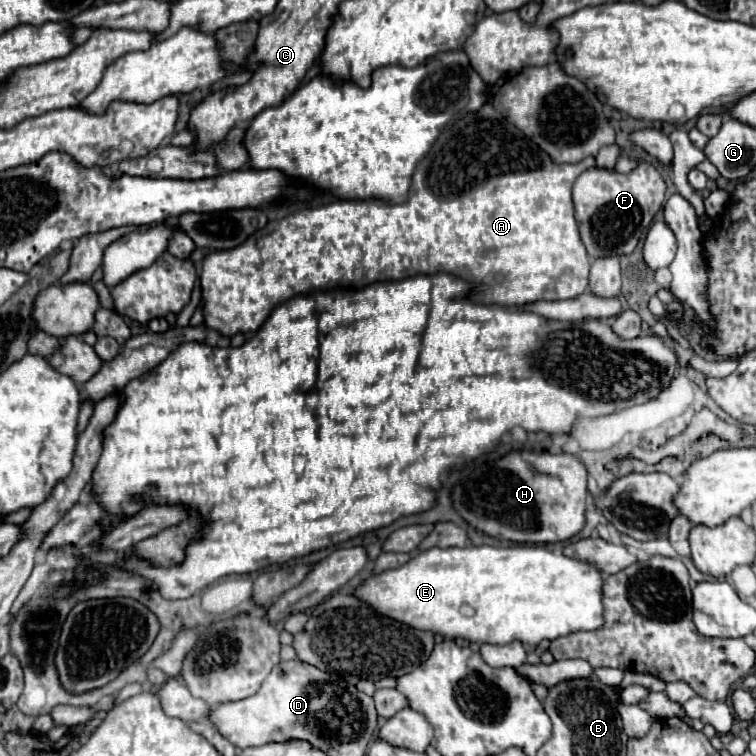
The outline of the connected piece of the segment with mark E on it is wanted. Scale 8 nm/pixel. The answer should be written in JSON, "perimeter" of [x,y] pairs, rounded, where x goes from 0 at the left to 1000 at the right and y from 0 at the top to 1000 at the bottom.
{"perimeter":[[[680,720],[680,722],[616,722],[616,725],[569,725],[563,730],[556,730],[553,735],[548,735],[542,743],[537,743],[532,751],[524,751],[524,754],[508,754],[505,759],[495,759],[489,765],[484,765],[481,770],[476,770],[468,780],[468,788],[492,802],[500,812],[511,812],[513,817],[521,817],[532,825],[540,825],[540,828],[548,828],[553,833],[571,833],[574,839],[582,839],[587,844],[616,844],[622,849],[632,849],[632,852],[672,852],[677,847],[688,847],[693,852],[704,852],[709,854],[714,847],[725,844],[725,847],[733,847],[733,844],[741,844],[741,841],[749,841],[749,839],[757,839],[762,833],[788,833],[799,825],[799,817],[796,817],[796,770],[799,770],[799,762],[794,759],[794,754],[778,743],[767,743],[767,741],[759,741],[759,738],[751,738],[746,733],[733,733],[728,728],[722,728],[720,722],[698,722],[698,720]]]}

